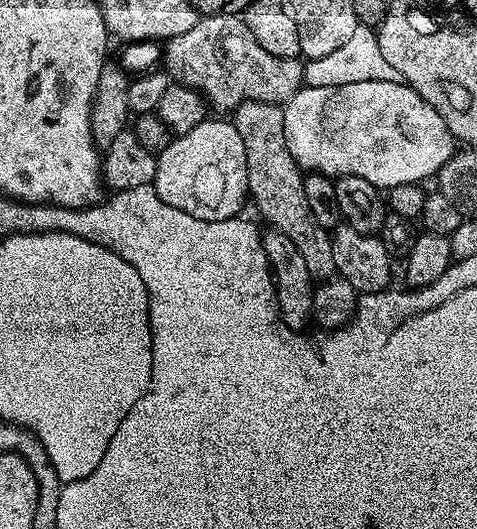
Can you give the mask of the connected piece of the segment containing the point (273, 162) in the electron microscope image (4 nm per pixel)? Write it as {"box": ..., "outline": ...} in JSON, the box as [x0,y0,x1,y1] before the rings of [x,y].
{"box":[233,101,336,279],"outline":[[[244,101],[234,110],[233,123],[245,143],[247,160],[247,191],[250,200],[255,200],[259,213],[285,239],[296,245],[298,253],[305,259],[312,278],[327,279],[336,272],[333,263],[332,234],[317,223],[303,188],[304,174],[293,159],[285,143],[285,119],[283,105],[269,101]]]}

